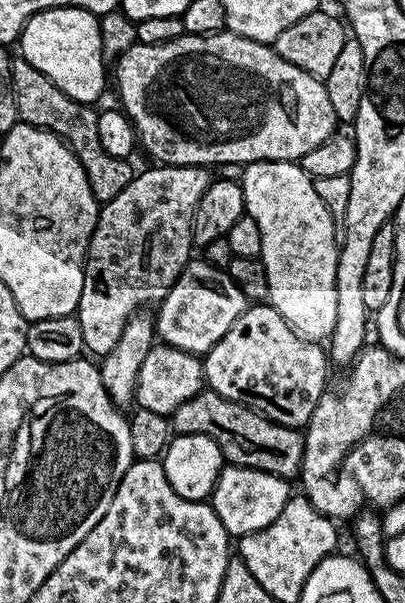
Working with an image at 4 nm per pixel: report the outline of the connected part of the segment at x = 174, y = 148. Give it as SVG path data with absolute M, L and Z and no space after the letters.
M221 31L218 33L185 33L184 36L168 41L167 43L158 43L157 45L142 45L134 44L128 48L121 57L115 58L114 65L116 65L116 93L120 96L118 102L119 108L132 121L132 126L136 129L136 136L138 138L138 145L141 150L145 149L150 156L153 157L153 162L162 165L203 165L205 167L215 167L218 164L236 163L242 166L249 165L255 161L295 161L299 162L302 155L306 155L306 151L312 150L313 147L318 147L318 143L326 143L326 139L330 139L333 133L337 132L338 122L334 115L334 106L330 104L330 95L326 95L326 87L321 78L310 75L306 71L302 71L300 67L294 67L292 63L286 63L286 59L282 59L276 53L275 48L271 44L263 41L255 41L254 39L246 39L242 35L233 33L231 31Z

